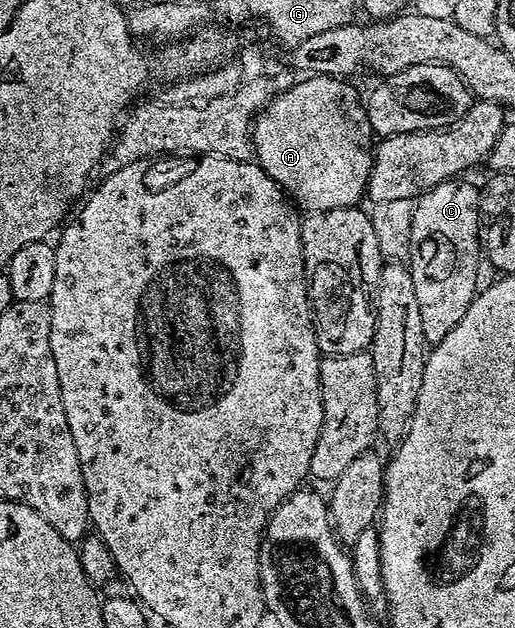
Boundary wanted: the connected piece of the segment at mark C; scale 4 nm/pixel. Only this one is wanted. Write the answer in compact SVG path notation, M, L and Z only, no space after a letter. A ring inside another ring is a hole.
M461 178L445 180L439 186L427 190L422 196L418 196L413 206L413 217L410 222L407 267L409 269L409 277L411 278L411 286L415 286L415 298L419 301L419 322L423 324L423 334L430 345L439 343L443 338L447 338L447 334L451 334L451 330L455 330L455 326L461 321L463 314L467 314L473 297L478 293L477 287L475 286L475 270L477 269L479 253L482 251L483 244L479 239L479 228L477 232L477 220L479 221L479 213L477 211L477 188L474 187L474 185L464 184L463 181L464 179Z

